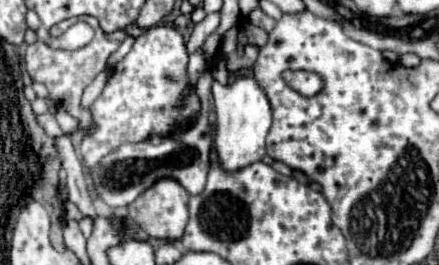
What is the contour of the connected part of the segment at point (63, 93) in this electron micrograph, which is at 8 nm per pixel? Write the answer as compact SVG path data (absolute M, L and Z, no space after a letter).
M97 28L93 42L81 50L75 50L75 52L53 50L43 42L35 42L35 44L29 44L29 48L25 52L27 72L33 78L33 82L41 82L47 86L49 96L57 102L59 108L67 110L69 114L73 114L81 122L81 130L89 130L93 126L93 120L91 120L89 110L83 110L79 106L81 94L95 80L95 76L105 70L105 62L107 62L109 54L115 52L123 40L125 40L125 32L121 32L121 30L113 32L113 34L105 34L103 30Z

